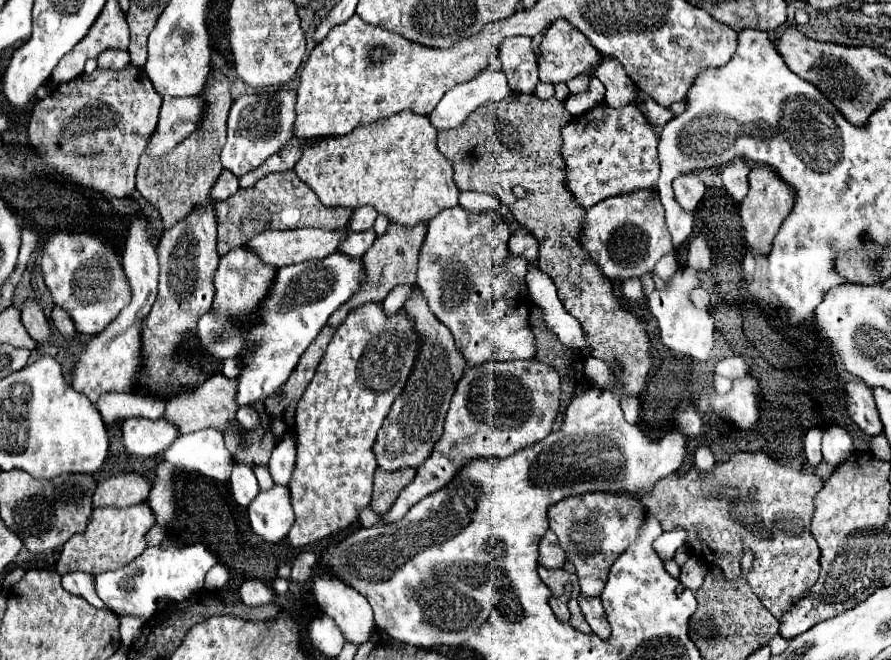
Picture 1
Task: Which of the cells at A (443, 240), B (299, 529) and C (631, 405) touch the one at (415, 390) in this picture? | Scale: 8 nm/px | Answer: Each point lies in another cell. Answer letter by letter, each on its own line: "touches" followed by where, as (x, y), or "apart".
A: touches (443, 324)
B: touches (403, 385)
C: apart

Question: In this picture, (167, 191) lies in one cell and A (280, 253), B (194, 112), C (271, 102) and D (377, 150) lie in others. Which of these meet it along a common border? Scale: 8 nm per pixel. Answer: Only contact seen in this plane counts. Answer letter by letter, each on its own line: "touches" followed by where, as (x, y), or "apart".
A: apart
B: touches (185, 137)
C: touches (226, 135)
D: apart

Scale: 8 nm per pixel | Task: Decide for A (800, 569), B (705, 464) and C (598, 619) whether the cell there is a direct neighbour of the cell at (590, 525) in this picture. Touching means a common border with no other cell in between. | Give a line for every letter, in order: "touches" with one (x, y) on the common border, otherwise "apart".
A: touches (644, 506)
B: apart
C: touches (589, 596)

